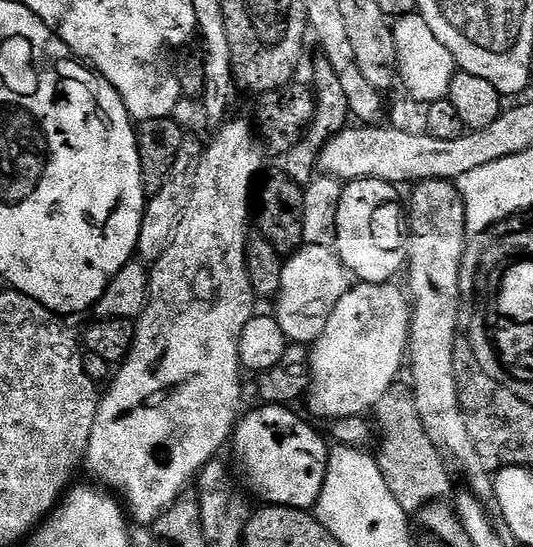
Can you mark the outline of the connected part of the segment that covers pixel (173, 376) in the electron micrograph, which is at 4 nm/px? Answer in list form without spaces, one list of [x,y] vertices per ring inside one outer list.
[[[239,117],[236,121],[227,119],[214,130],[215,138],[211,142],[206,142],[200,165],[197,167],[195,181],[192,183],[192,197],[189,199],[188,206],[180,217],[179,225],[172,235],[172,241],[168,249],[161,255],[159,261],[155,262],[149,273],[149,293],[150,297],[147,306],[137,318],[135,326],[135,342],[131,344],[131,351],[126,361],[118,366],[119,374],[115,377],[115,382],[108,387],[99,399],[99,410],[97,419],[93,423],[93,431],[89,435],[89,447],[85,458],[85,469],[92,473],[94,480],[100,486],[114,491],[121,498],[130,520],[136,526],[154,526],[155,521],[162,515],[170,505],[175,504],[180,497],[184,496],[187,484],[194,482],[199,476],[200,469],[209,464],[216,456],[215,453],[223,444],[234,434],[237,418],[240,416],[239,396],[242,395],[241,375],[243,368],[240,363],[240,339],[241,331],[245,323],[249,323],[253,314],[256,312],[255,301],[257,294],[255,288],[251,286],[249,271],[245,267],[245,251],[247,250],[247,239],[249,236],[249,202],[253,197],[253,186],[260,176],[259,168],[263,165],[265,150],[253,128],[252,122]]]

